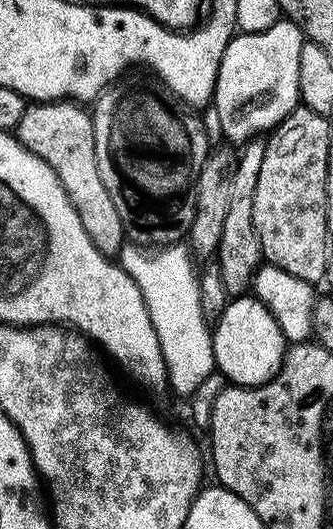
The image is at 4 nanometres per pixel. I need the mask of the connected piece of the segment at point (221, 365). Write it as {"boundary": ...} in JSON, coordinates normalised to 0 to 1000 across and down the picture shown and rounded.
{"boundary":[[[760,556],[706,558],[637,620],[643,686],[694,728],[769,733],[802,726],[847,698],[865,645],[832,605]]]}

